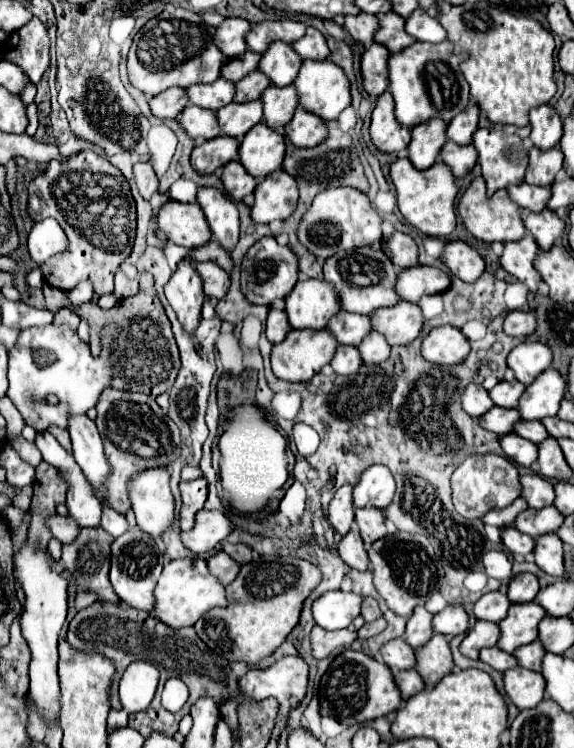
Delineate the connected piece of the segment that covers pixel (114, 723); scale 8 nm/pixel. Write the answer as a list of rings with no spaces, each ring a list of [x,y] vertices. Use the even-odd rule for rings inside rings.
[[[111,709],[109,711],[109,719],[107,719],[107,727],[109,729],[123,729],[123,727],[127,727],[127,711],[125,709],[121,709],[121,711]]]

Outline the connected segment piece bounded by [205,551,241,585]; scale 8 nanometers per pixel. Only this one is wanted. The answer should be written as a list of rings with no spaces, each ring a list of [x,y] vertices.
[[[223,551],[209,555],[205,561],[207,561],[207,569],[225,585],[229,585],[235,579],[235,575],[239,573],[239,567],[241,567],[229,555],[225,555]]]

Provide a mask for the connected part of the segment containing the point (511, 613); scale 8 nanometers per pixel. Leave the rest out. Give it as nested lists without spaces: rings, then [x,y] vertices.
[[[535,601],[513,603],[507,611],[507,617],[497,623],[501,629],[497,647],[511,653],[513,649],[535,641],[537,639],[537,623],[543,617],[545,617],[545,611]]]

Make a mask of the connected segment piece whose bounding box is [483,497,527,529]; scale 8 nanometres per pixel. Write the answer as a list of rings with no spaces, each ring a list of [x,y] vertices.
[[[519,497],[519,499],[515,499],[515,503],[511,503],[507,509],[503,507],[503,509],[489,511],[489,513],[483,517],[483,523],[493,525],[493,527],[499,527],[499,529],[501,529],[501,527],[511,527],[513,521],[515,521],[515,517],[517,517],[523,509],[527,509],[527,503]]]

